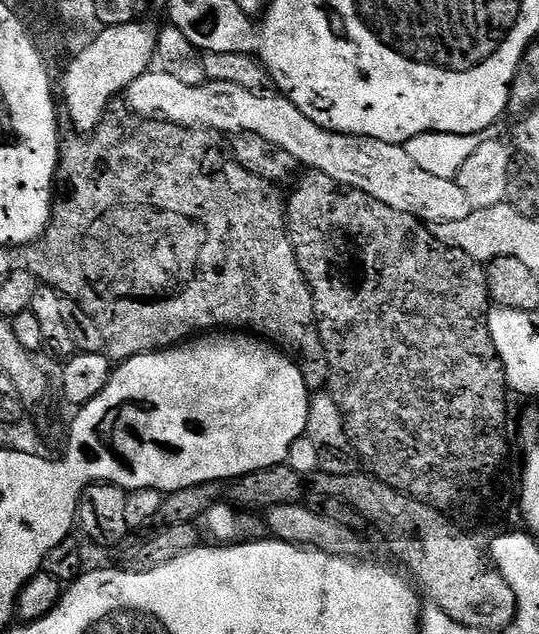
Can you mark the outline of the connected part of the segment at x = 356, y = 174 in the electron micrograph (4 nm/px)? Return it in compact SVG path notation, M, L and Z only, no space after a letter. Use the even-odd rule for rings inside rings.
M153 68L148 73L138 76L138 80L134 80L134 84L128 86L127 98L127 109L133 114L142 114L146 118L159 116L163 121L173 122L179 126L218 130L224 136L254 132L254 136L262 136L262 140L270 140L270 144L278 144L278 148L286 148L286 152L290 152L290 156L294 156L294 160L298 160L301 167L317 170L330 176L330 180L338 180L338 184L366 192L366 196L374 196L374 200L382 200L382 204L390 204L390 208L398 208L398 212L406 212L425 224L446 224L450 220L462 220L465 216L470 216L473 211L470 199L462 193L462 188L458 188L455 180L434 176L431 172L418 168L418 164L410 160L410 152L404 146L386 144L382 140L373 138L339 134L337 130L322 128L314 124L310 116L302 116L302 112L294 108L290 99L277 96L272 92L255 94L246 88L238 88L238 84L225 82L207 81L200 86L191 86L182 84L174 76L166 76L166 72L158 68Z

